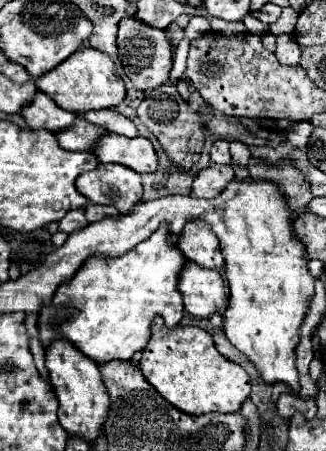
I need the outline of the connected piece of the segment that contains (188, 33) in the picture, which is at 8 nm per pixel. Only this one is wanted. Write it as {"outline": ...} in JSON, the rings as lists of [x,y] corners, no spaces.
{"outline":[[[195,16],[190,19],[184,31],[185,37],[189,38],[189,40],[193,40],[203,36],[205,33],[210,32],[211,26],[204,17]]]}

